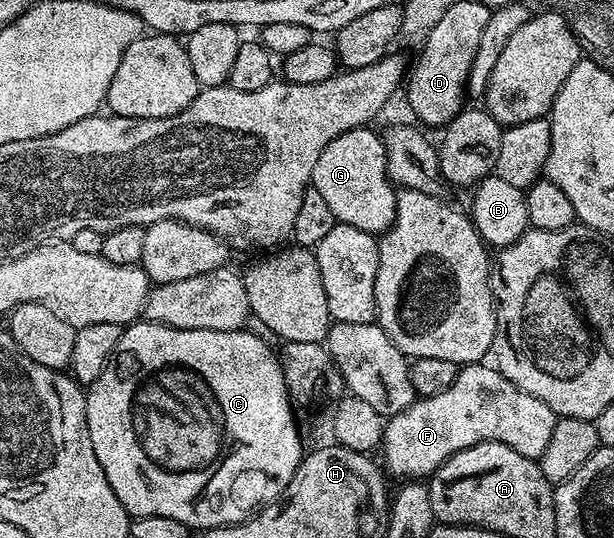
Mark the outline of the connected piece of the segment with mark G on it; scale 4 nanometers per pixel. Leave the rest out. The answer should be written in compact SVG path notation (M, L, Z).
M369 126L357 127L328 141L328 145L320 153L320 161L316 161L312 186L324 196L324 202L332 208L337 222L356 225L356 229L364 229L370 235L378 237L394 224L398 191L386 173L386 145L383 136L370 130L374 129Z

